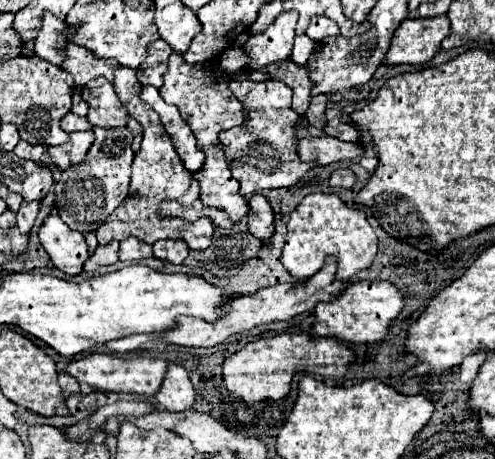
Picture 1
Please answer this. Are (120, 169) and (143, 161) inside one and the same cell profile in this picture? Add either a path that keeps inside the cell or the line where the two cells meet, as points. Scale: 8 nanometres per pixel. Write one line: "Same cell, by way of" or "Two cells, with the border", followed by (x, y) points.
Two cells, with the border (105, 222), (121, 204), (121, 201), (128, 197), (131, 182), (131, 165), (134, 161), (135, 153)

